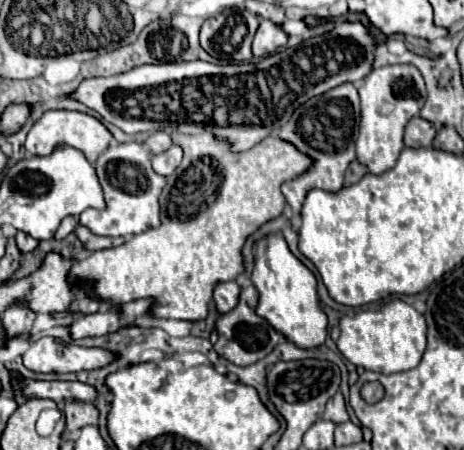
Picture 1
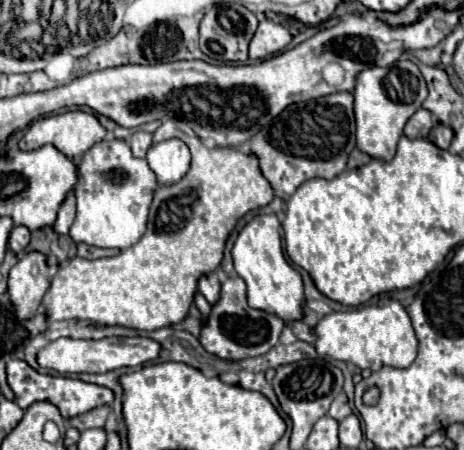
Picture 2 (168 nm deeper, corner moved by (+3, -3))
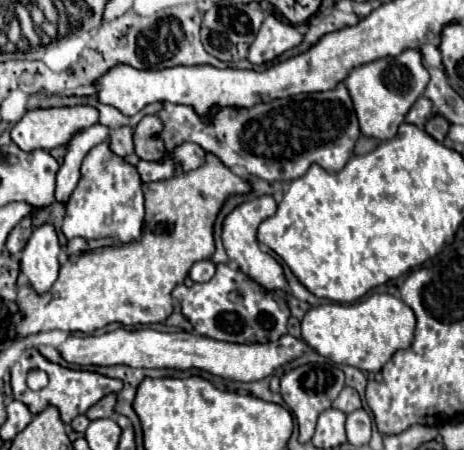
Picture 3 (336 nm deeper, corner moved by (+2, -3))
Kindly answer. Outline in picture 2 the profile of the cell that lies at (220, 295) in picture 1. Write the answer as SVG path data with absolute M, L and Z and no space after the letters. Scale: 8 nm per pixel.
M216 274L202 276L200 282L198 282L198 290L204 294L204 298L208 300L208 304L214 306L220 300L220 294L222 294L222 282L218 280Z

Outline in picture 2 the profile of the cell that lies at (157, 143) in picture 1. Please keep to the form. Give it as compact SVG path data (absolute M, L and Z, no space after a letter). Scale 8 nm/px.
M136 132L136 134L132 134L128 138L128 144L130 144L134 156L144 158L146 152L152 148L152 134L148 134L148 132Z

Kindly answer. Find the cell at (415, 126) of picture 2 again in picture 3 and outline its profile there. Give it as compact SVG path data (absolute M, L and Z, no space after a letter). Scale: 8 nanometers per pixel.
M421 96L409 110L409 114L405 116L405 122L411 122L411 124L417 124L419 128L425 126L425 120L429 120L429 116L433 114L433 102L425 96Z

